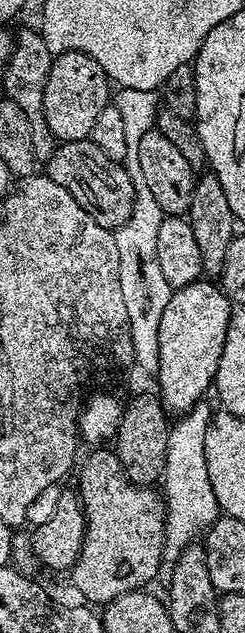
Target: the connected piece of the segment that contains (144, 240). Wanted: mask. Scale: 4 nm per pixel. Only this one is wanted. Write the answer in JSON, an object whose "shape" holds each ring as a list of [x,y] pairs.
{"shape":[[[123,88],[118,89],[116,91],[116,94],[113,98],[113,106],[119,110],[119,114],[122,115],[123,119],[123,131],[125,133],[126,141],[127,141],[127,152],[125,154],[125,159],[123,161],[123,167],[125,171],[128,173],[130,177],[133,179],[133,188],[134,188],[134,197],[133,197],[133,206],[132,206],[132,212],[131,216],[127,218],[127,222],[117,228],[114,231],[114,236],[116,238],[116,252],[119,254],[119,276],[120,276],[120,290],[122,291],[123,295],[123,303],[126,305],[126,311],[127,311],[127,318],[128,318],[128,326],[129,326],[129,333],[131,334],[132,338],[132,348],[133,348],[133,355],[131,357],[131,364],[134,364],[133,367],[130,368],[129,374],[127,376],[127,386],[131,390],[130,393],[133,396],[142,396],[143,394],[151,394],[152,396],[158,395],[159,393],[159,382],[158,382],[158,362],[159,362],[159,356],[158,356],[158,350],[159,350],[159,321],[161,320],[161,317],[163,315],[163,312],[167,306],[167,303],[169,302],[171,295],[173,293],[173,289],[171,288],[170,284],[167,282],[166,278],[163,276],[162,271],[159,269],[159,262],[157,258],[157,251],[155,250],[155,240],[158,237],[159,232],[159,225],[164,220],[164,212],[162,208],[159,206],[157,202],[155,202],[155,198],[152,197],[150,190],[147,188],[147,184],[143,182],[143,178],[141,177],[142,170],[139,169],[139,160],[138,160],[138,144],[142,136],[147,134],[148,132],[152,131],[154,129],[154,126],[156,125],[156,117],[157,113],[159,111],[159,96],[158,93],[155,90],[151,91],[145,91],[145,90],[131,90],[130,88]]]}

